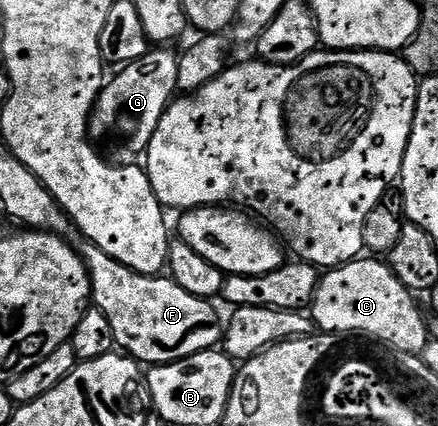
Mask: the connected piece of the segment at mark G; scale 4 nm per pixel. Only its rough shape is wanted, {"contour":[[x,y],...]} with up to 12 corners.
{"contour":[[154,47],[107,80],[91,138],[144,151],[179,92],[179,54]]}

